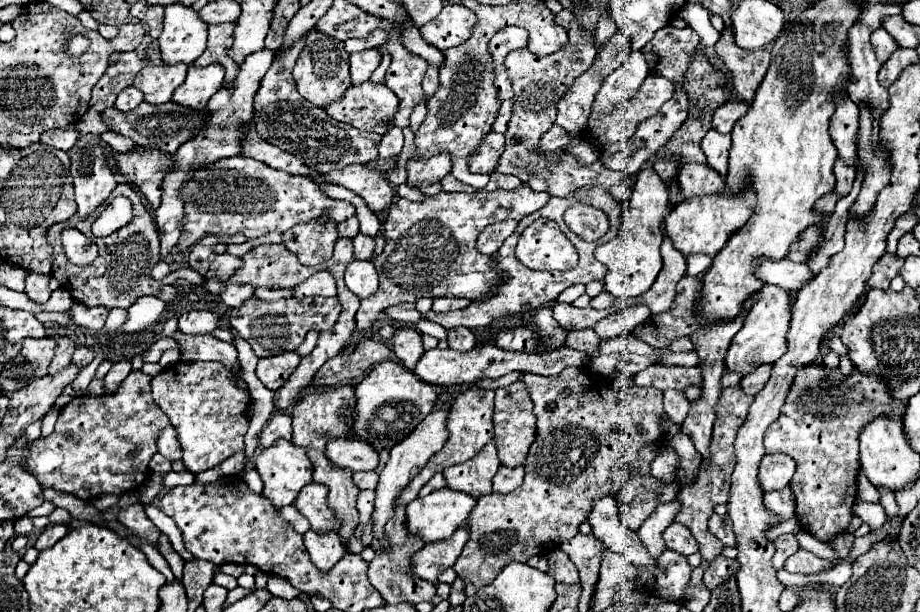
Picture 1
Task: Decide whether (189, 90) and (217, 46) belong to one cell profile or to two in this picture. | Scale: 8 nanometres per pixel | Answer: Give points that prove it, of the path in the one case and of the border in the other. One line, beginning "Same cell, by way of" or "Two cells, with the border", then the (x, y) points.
Two cells, with the border (194, 64), (196, 67), (206, 67), (206, 65), (211, 65), (212, 63), (219, 63), (219, 66), (224, 66), (225, 77), (223, 83)

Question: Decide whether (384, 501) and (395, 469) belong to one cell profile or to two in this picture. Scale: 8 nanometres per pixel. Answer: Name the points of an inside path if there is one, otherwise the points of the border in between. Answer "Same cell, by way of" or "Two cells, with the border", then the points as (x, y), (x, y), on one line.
Same cell, by way of (387, 485)

